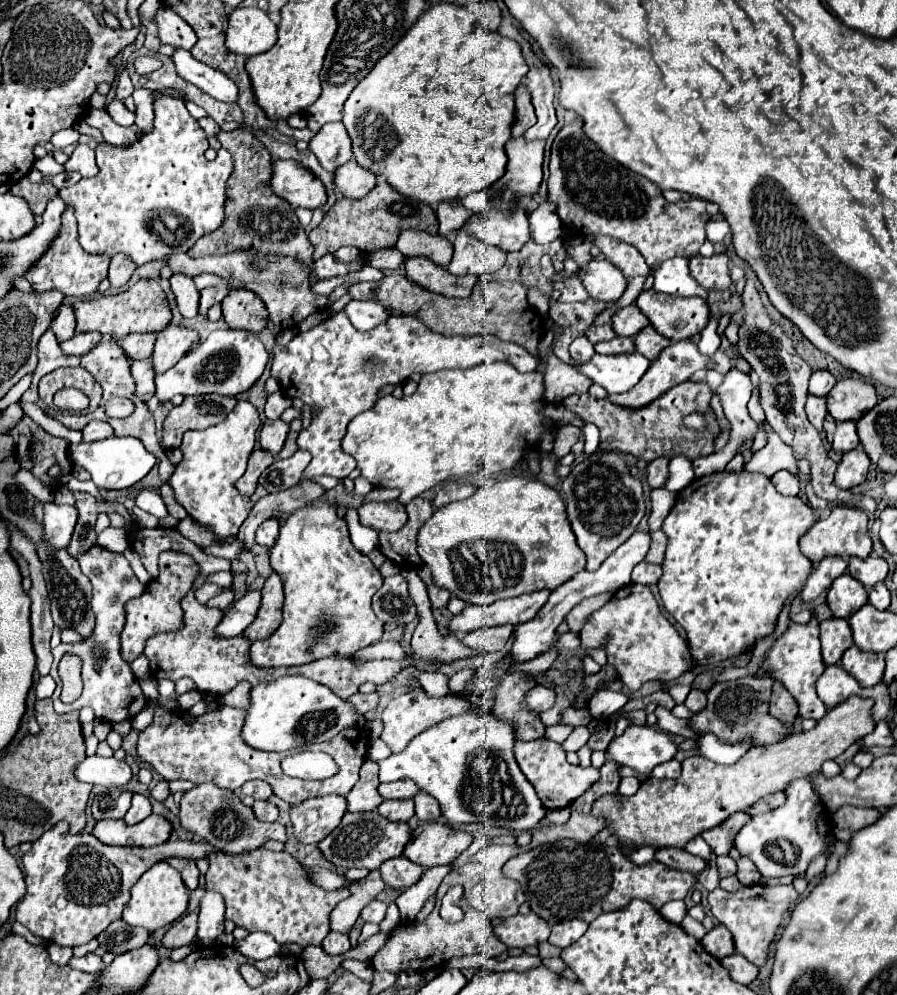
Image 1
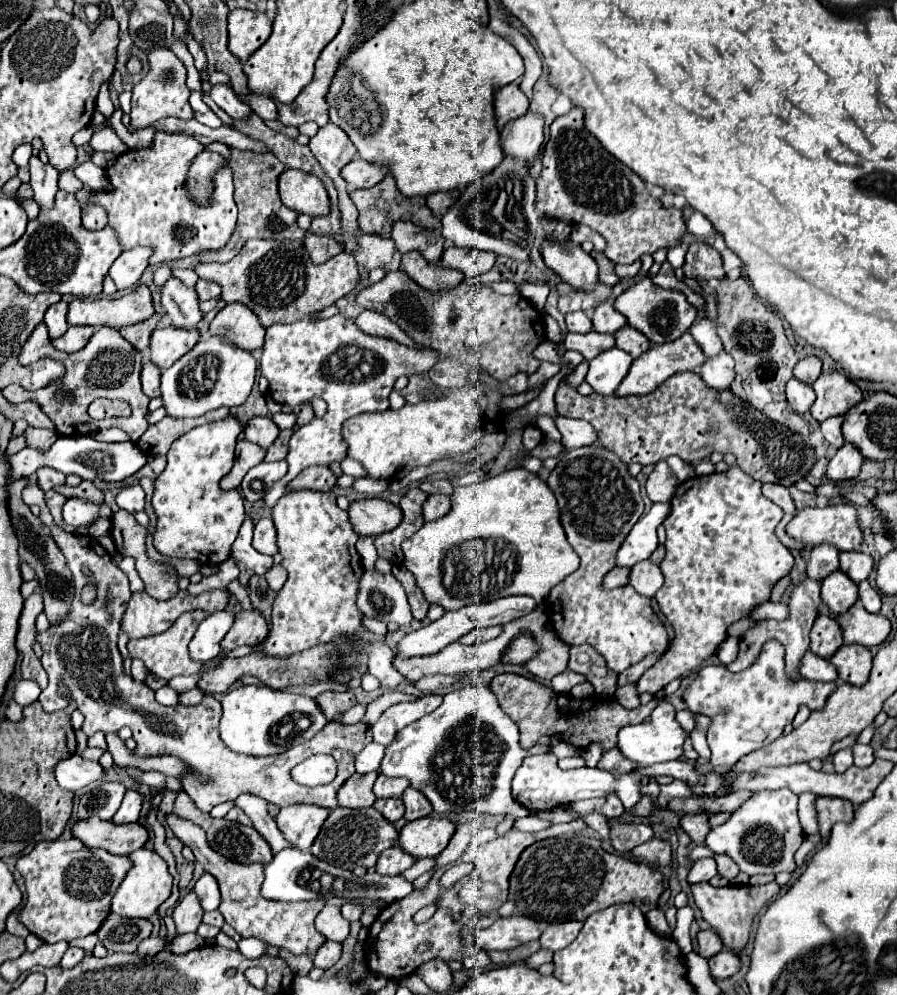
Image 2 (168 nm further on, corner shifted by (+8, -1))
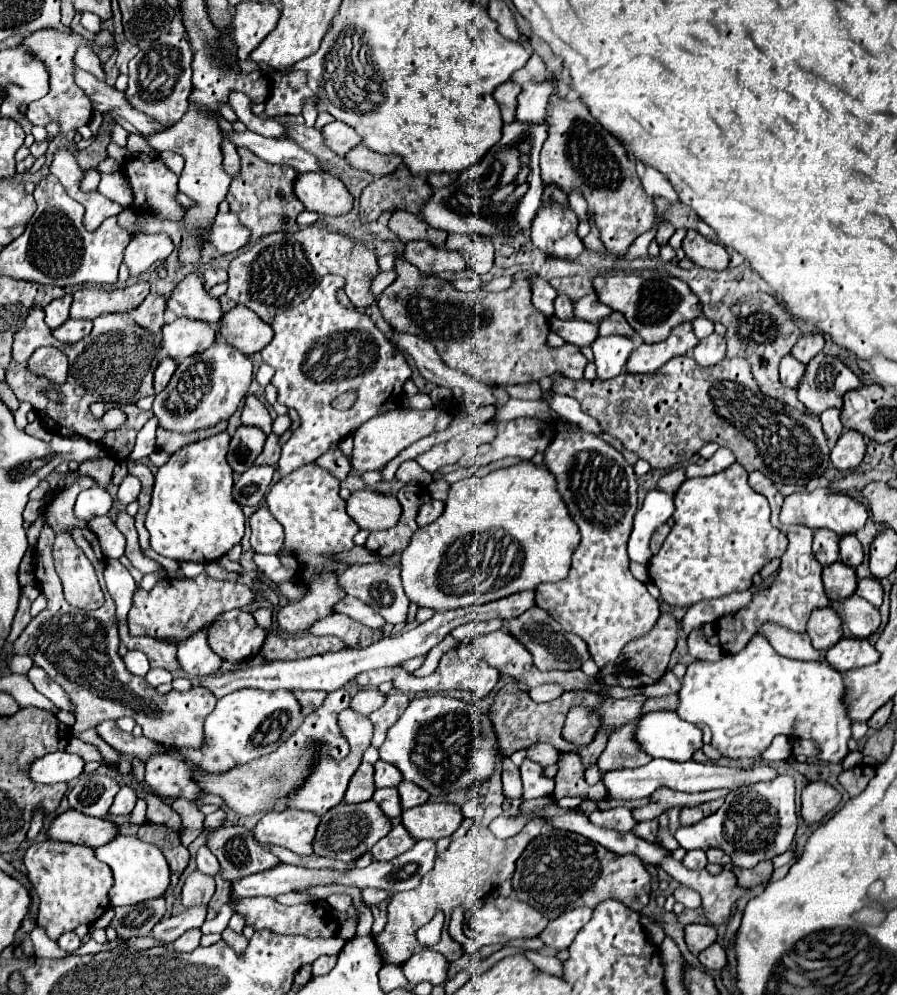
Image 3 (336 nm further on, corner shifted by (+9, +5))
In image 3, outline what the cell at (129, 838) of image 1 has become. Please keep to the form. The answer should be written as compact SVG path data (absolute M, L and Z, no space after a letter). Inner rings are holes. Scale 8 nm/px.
M76 810L58 814L52 820L50 828L46 830L48 840L86 844L90 848L98 848L110 842L116 834L118 834L118 828L112 822L104 818L92 818Z

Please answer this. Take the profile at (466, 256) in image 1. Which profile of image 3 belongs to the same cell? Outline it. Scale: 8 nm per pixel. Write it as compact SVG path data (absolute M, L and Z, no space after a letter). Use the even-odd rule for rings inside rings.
M448 234L446 248L462 252L466 264L478 274L490 272L494 264L494 246L490 238L480 234Z

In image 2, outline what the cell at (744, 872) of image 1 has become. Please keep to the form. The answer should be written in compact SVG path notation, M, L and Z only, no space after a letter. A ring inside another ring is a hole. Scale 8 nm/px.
M717 854L717 856L715 856L715 862L717 862L717 870L719 870L719 874L721 874L723 878L733 880L733 878L739 874L739 866L737 866L729 856Z

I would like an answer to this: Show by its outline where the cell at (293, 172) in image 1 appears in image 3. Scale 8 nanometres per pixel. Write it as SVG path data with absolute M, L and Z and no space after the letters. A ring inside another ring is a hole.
M328 172L300 174L294 184L294 192L306 210L324 216L344 216L354 206L352 192L342 180Z

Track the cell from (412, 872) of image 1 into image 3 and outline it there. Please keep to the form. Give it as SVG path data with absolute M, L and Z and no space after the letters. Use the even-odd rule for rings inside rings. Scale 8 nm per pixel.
M402 824L392 826L390 834L386 834L386 838L382 838L378 844L374 844L374 850L370 850L370 854L374 856L374 860L392 860L400 854L404 854L406 850L410 850L410 846L414 846L414 838L406 832L406 828Z

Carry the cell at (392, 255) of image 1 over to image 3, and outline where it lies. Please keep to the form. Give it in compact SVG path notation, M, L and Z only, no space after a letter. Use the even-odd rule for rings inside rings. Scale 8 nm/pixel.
M338 120L326 124L326 126L322 128L322 134L324 134L324 138L326 138L326 144L328 144L334 152L338 152L340 156L348 154L354 146L358 146L358 144L362 142L362 136L358 136L358 132L356 132L354 128L346 126L344 122L338 122Z

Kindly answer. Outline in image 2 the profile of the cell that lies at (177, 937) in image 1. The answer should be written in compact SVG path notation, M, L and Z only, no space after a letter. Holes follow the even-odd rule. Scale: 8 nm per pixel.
M189 892L183 900L179 900L173 910L177 934L195 932L197 926L201 924L201 918L203 918L203 910L201 910L201 904L199 904L195 892Z

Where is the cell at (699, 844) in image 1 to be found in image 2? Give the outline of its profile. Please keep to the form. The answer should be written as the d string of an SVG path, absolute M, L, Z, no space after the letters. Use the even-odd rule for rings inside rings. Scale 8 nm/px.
M631 822L631 824L617 824L611 828L611 844L619 854L633 850L635 846L639 846L651 838L663 838L663 836L657 834L649 824Z

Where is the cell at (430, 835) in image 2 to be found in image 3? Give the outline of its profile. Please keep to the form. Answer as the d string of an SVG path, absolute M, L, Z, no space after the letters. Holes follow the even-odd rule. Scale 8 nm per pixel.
M424 802L402 812L402 826L416 840L438 840L452 836L462 822L462 810L450 802Z

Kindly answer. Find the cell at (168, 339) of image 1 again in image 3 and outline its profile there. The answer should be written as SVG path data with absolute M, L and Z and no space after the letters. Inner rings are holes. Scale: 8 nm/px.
M178 318L172 324L166 324L162 332L162 348L178 362L182 362L182 358L188 358L190 354L208 350L216 340L216 330L208 322L190 318Z

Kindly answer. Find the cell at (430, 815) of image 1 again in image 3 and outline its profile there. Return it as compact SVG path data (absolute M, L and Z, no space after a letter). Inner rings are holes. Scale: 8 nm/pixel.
M404 780L404 782L398 786L398 794L400 794L400 802L402 802L402 808L404 808L404 810L428 802L428 796L430 796L430 794L426 794L426 790L418 788L416 784L412 784L412 782L408 782L408 780Z

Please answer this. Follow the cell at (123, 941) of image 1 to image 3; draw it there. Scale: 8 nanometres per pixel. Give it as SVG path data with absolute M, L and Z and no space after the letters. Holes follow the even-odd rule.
M152 898L150 902L142 902L138 906L122 906L114 908L116 916L112 926L116 928L120 938L134 938L134 936L148 936L152 928L162 920L166 914L166 898Z

